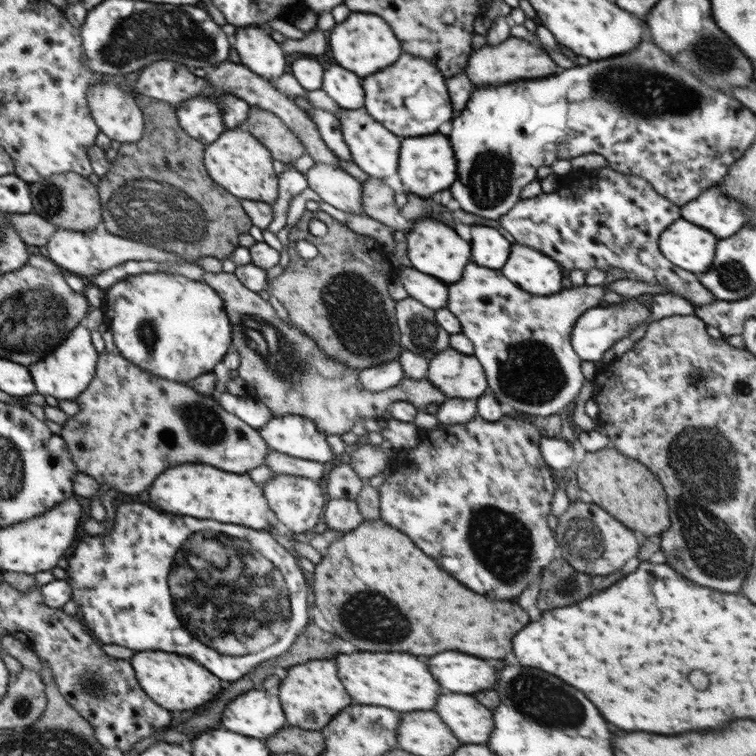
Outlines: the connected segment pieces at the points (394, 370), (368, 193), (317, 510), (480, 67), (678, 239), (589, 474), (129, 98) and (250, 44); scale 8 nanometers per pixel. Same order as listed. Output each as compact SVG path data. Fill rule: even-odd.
M398 359L362 369L359 375L362 387L372 392L380 392L396 386L396 384L400 383L404 378L404 371L402 371L402 365Z
M384 180L364 181L362 186L362 205L368 216L386 224L393 229L396 225L396 216L400 210L394 201L394 190L384 183Z
M277 474L270 478L263 488L264 498L268 500L270 510L277 516L281 528L292 534L312 530L324 512L325 493L319 481L302 476Z
M508 37L502 44L494 46L482 46L478 50L472 50L466 62L466 73L470 80L478 87L501 85L518 79L538 79L557 74L562 70L546 50L540 50L538 46L529 41Z
M680 217L661 233L658 245L672 264L698 275L714 262L717 240L705 228Z
M611 445L598 452L588 452L585 456L576 470L576 477L579 487L592 496L594 504L610 512L630 530L638 530L644 536L660 534L670 526L666 494L658 478L648 468L636 460L630 460L630 457L622 456Z
M106 80L90 87L88 94L89 109L100 132L121 144L141 141L145 135L145 114L134 96Z
M260 26L237 28L231 39L240 62L258 76L273 82L288 72L282 47Z

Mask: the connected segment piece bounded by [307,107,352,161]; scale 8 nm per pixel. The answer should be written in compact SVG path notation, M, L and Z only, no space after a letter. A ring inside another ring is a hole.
M313 107L307 111L307 116L314 122L322 141L326 142L336 157L339 157L340 160L350 161L352 154L350 154L348 144L343 140L341 125L335 114Z

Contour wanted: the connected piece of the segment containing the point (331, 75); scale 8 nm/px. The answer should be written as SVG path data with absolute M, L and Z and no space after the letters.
M326 60L321 89L340 107L347 110L357 110L365 107L365 92L362 79L348 72L346 68Z

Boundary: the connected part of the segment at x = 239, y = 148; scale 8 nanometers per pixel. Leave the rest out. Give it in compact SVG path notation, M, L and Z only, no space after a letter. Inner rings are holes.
M245 126L226 129L213 143L206 145L203 164L214 182L239 199L273 204L279 197L279 177L273 168L271 152Z

